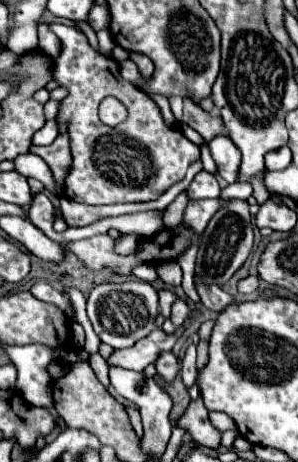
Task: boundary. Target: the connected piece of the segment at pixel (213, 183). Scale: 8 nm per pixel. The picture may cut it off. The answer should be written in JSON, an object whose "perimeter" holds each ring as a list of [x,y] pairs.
{"perimeter":[[[207,171],[197,173],[187,189],[189,199],[215,199],[215,197],[219,197],[219,193],[221,193],[221,187],[219,187],[217,179]]]}

